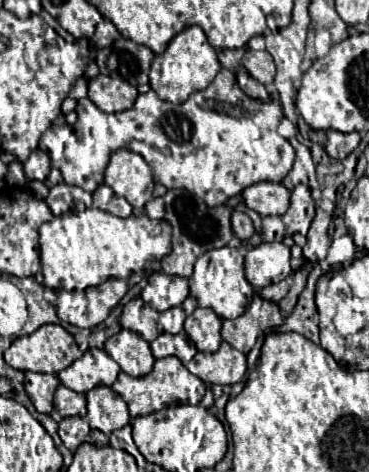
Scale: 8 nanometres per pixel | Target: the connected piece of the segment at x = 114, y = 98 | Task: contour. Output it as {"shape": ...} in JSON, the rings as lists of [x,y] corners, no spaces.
{"shape":[[[97,75],[95,79],[89,79],[89,99],[105,113],[131,109],[137,101],[137,95],[139,91],[123,79],[111,79],[107,75]]]}

